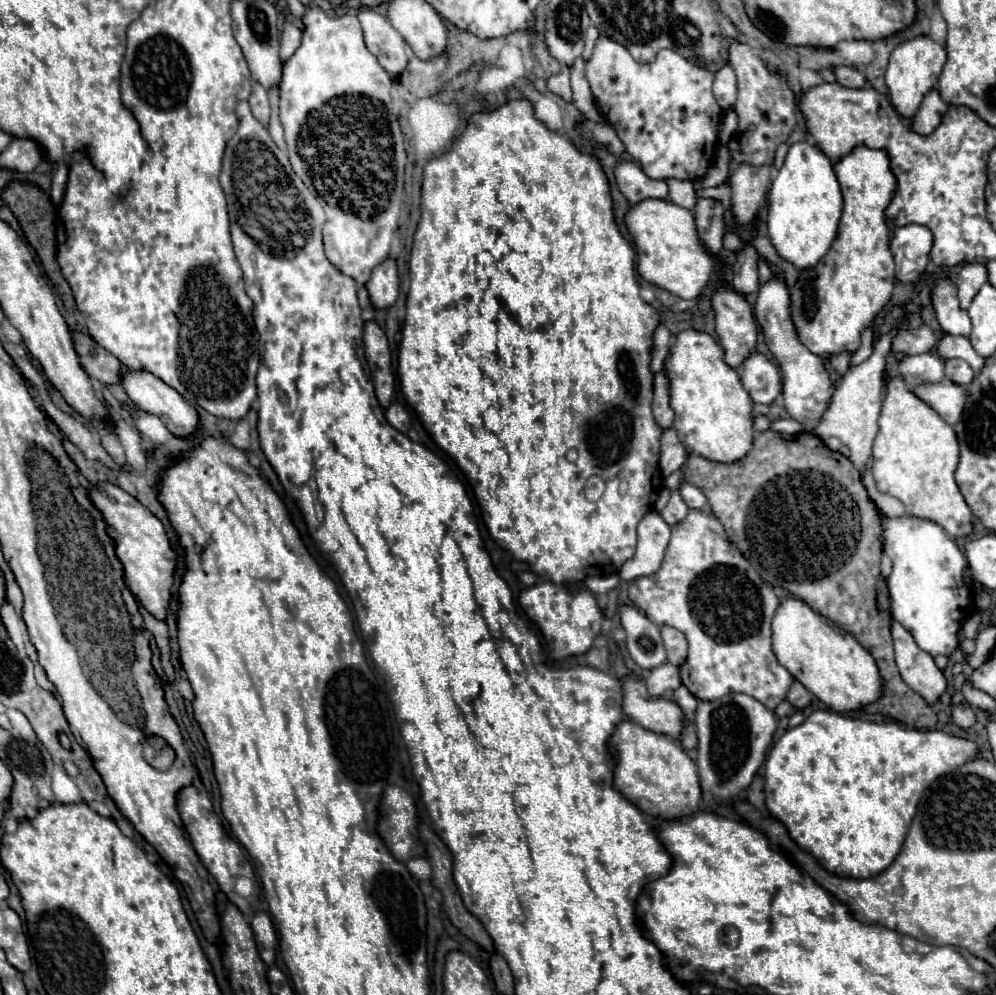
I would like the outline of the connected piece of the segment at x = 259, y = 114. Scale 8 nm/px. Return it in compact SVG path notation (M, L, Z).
M253 85L251 97L249 97L249 105L253 115L257 117L257 121L261 121L261 125L269 125L269 117L271 117L271 105L269 105L269 97L267 97L267 89L263 85Z

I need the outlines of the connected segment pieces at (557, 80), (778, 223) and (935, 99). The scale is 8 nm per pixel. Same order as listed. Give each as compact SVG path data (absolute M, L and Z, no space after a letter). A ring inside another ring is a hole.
M563 65L559 75L553 75L547 79L547 89L565 101L571 101L571 85L569 85L569 67Z
M805 141L791 145L779 175L769 189L767 229L779 257L793 263L797 269L813 269L837 235L841 209L841 187L831 159L819 147L813 147Z
M931 89L925 95L925 101L921 103L921 109L913 117L913 131L921 135L933 133L933 129L937 129L937 125L941 123L945 111L947 111L947 103L939 97L937 89Z

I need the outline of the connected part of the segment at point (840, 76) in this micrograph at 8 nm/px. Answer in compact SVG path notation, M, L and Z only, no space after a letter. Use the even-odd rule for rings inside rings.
M833 67L833 73L835 73L837 83L841 83L843 87L851 87L851 89L861 89L863 87L865 75L859 73L853 67Z

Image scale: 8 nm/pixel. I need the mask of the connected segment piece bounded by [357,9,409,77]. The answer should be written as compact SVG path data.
M361 9L357 17L365 33L367 49L377 57L381 67L391 77L401 75L409 63L405 53L405 39L375 9Z

